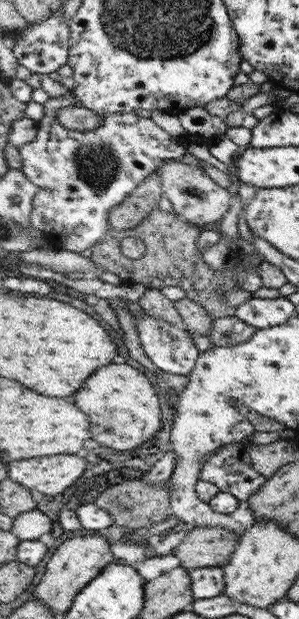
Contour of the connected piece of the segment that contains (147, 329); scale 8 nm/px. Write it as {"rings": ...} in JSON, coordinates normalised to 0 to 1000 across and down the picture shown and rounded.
{"rings":[[[421,488],[431,494],[445,514],[462,522],[468,553],[485,565],[485,574],[505,580],[512,590],[525,596],[555,599],[559,603],[585,603],[585,606],[625,607],[656,593],[659,578],[669,577],[666,565],[645,556],[645,549],[632,546],[632,535],[612,528],[592,528],[575,522],[559,522],[528,512],[512,512],[485,506],[462,488]]]}

